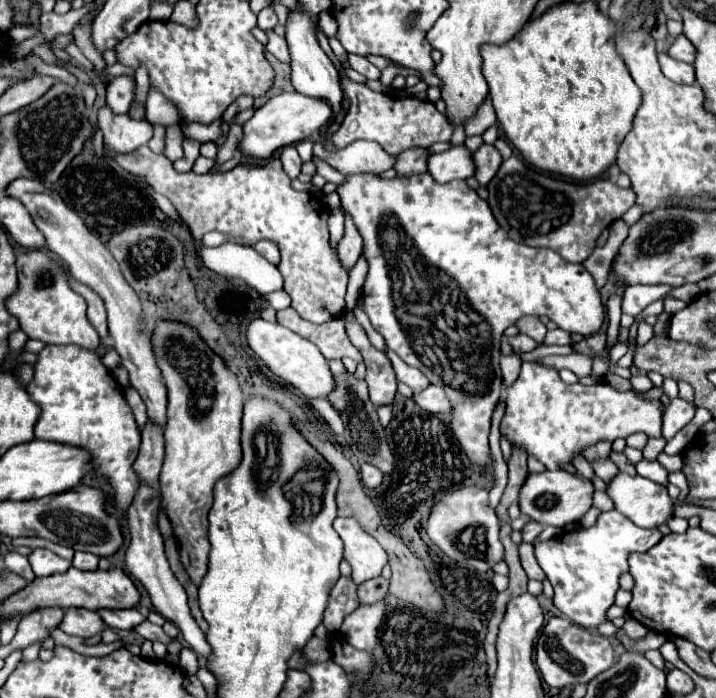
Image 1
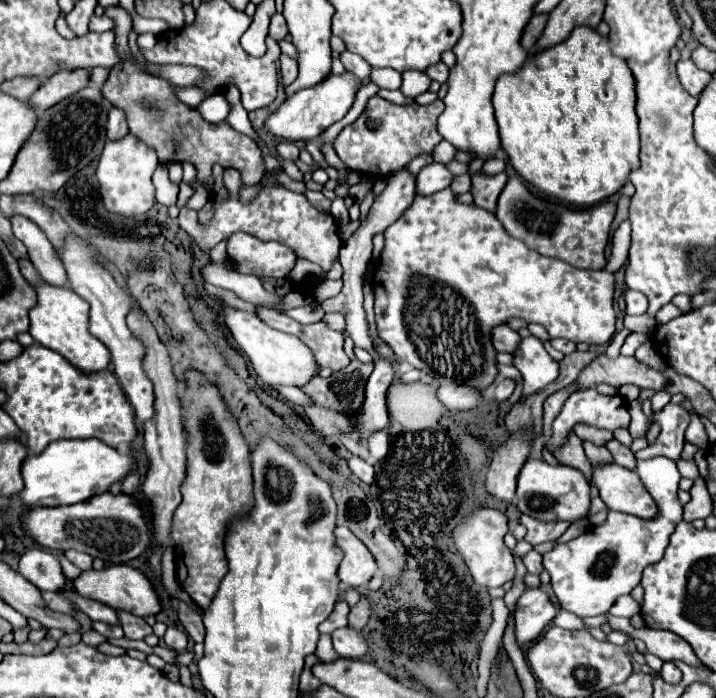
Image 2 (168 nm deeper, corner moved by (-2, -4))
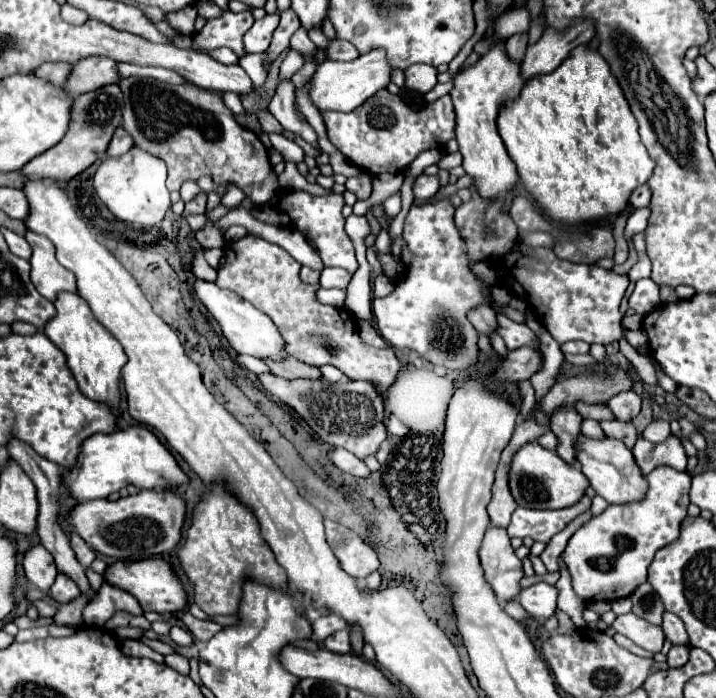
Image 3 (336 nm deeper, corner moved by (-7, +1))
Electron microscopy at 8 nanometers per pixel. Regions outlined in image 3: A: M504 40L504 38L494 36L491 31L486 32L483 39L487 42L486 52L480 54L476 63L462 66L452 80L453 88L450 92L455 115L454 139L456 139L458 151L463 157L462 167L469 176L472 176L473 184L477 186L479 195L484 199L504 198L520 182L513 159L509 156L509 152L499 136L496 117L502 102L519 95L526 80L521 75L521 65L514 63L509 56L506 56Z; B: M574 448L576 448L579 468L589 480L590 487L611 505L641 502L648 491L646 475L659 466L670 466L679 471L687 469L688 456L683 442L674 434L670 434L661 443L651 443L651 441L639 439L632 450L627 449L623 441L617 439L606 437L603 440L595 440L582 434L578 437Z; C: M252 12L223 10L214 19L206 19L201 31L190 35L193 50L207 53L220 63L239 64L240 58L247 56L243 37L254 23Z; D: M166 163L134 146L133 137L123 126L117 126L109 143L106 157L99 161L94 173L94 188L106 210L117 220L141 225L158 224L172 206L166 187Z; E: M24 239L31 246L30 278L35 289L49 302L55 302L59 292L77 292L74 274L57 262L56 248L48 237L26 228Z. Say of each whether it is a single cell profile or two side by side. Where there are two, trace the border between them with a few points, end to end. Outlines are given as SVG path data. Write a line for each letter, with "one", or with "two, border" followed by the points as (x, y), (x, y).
A: one
B: two, border (632, 450), (633, 460), (645, 476)
C: two, border (208, 54), (215, 48), (225, 46), (230, 48), (239, 58)
D: two, border (133, 146), (120, 155), (106, 156)
E: one

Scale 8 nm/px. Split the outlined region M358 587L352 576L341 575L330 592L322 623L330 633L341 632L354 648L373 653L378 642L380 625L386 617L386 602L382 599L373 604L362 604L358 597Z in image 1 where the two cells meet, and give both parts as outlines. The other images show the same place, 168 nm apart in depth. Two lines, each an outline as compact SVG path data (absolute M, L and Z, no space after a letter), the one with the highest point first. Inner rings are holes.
M340 576L330 592L322 623L330 633L339 631L347 615L360 606L359 585L352 576Z
M385 599L373 602L373 604L360 603L354 612L346 616L339 632L354 648L373 653L378 642L379 628L385 617Z

